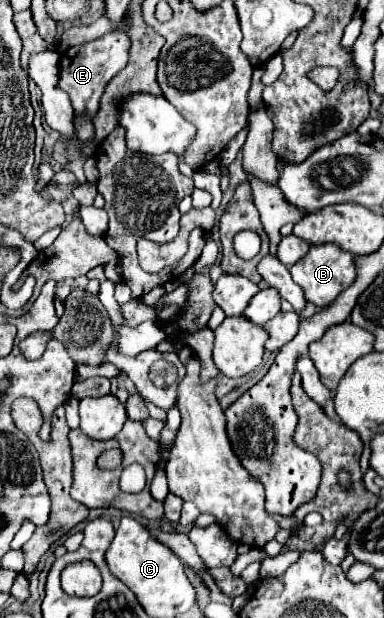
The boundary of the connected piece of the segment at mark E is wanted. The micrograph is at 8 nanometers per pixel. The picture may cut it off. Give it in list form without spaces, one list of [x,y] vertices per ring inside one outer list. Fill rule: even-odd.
[[[114,29],[100,39],[90,43],[70,47],[60,57],[60,89],[70,95],[72,107],[76,115],[90,115],[94,117],[100,109],[100,99],[108,81],[128,63],[130,39],[126,31]]]

